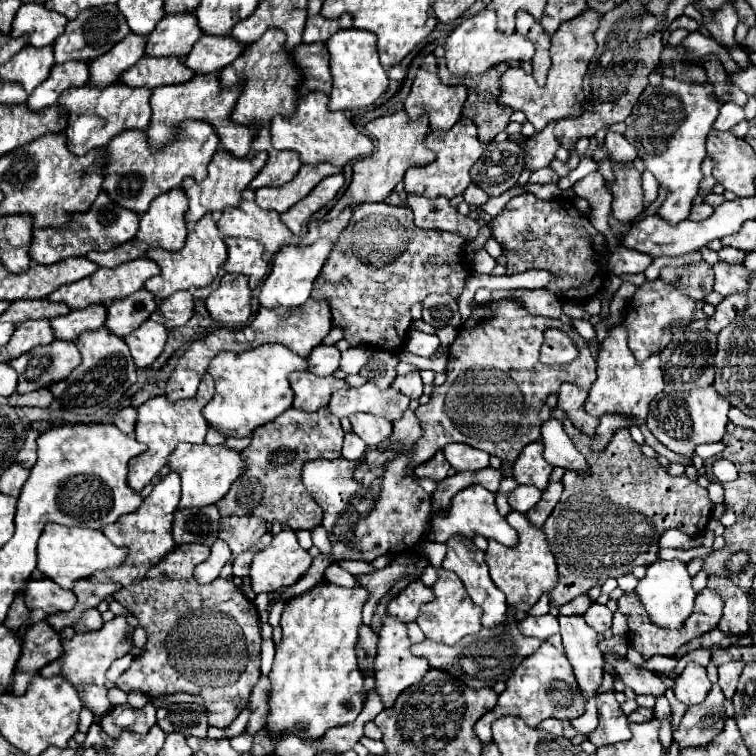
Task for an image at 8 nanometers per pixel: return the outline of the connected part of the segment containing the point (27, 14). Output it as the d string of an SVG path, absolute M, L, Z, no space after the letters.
M23 4L17 10L9 36L11 38L29 36L29 46L43 48L51 46L57 40L65 24L67 18L63 14L55 14L41 4Z

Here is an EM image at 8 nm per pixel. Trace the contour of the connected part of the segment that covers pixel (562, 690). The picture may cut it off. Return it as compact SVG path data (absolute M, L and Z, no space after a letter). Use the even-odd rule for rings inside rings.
M545 640L531 656L527 656L521 662L505 684L507 688L499 694L497 706L483 714L475 724L475 734L481 738L481 742L491 740L491 722L507 714L521 716L527 722L527 726L539 726L547 718L571 722L585 712L585 694L577 690L577 678L573 674L573 668L569 666L565 654L559 648L555 648L549 640Z

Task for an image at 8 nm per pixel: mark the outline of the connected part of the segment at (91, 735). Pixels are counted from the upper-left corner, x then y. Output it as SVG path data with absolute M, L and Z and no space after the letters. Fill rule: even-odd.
M95 718L94 723L86 733L86 739L82 744L84 749L93 745L93 743L97 743L98 745L102 746L104 744L103 739L100 735L100 726L98 723L98 718Z

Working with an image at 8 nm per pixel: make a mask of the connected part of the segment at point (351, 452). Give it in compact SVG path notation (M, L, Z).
M347 432L345 440L343 440L343 458L347 460L357 460L361 458L361 454L365 454L367 444L355 434L355 432Z

